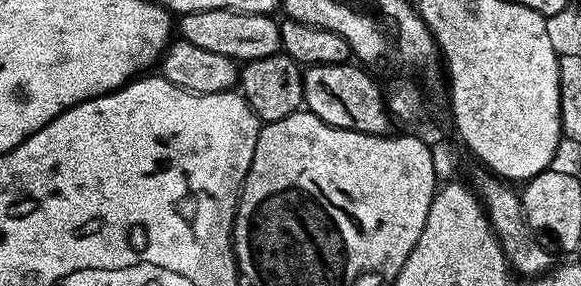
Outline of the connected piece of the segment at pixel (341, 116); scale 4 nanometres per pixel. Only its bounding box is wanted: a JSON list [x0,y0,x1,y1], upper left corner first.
[303,61,393,135]

